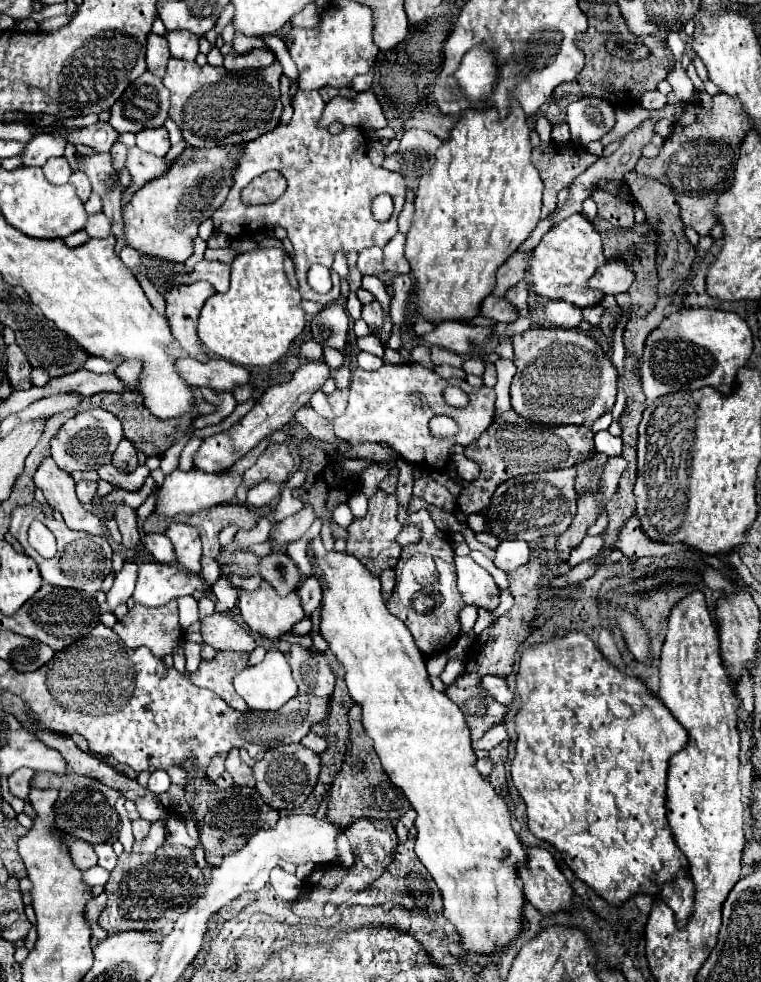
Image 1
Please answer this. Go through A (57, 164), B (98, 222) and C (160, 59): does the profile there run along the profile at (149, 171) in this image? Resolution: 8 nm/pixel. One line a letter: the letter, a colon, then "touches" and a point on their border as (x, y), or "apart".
A: apart
B: apart
C: apart

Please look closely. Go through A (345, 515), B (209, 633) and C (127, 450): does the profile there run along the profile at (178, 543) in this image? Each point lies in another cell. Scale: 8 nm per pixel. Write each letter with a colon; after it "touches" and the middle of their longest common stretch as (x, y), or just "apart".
A: apart
B: apart
C: apart

